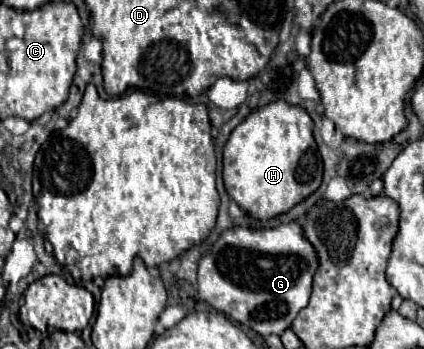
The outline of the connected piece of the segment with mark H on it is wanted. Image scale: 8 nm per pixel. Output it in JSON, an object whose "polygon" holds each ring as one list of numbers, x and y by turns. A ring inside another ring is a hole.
{"polygon":[[284,99,272,101,252,111,228,137,224,145,224,185,228,195,254,219,270,219,288,211,322,183,322,157,312,135,314,121,306,109,286,103]]}

